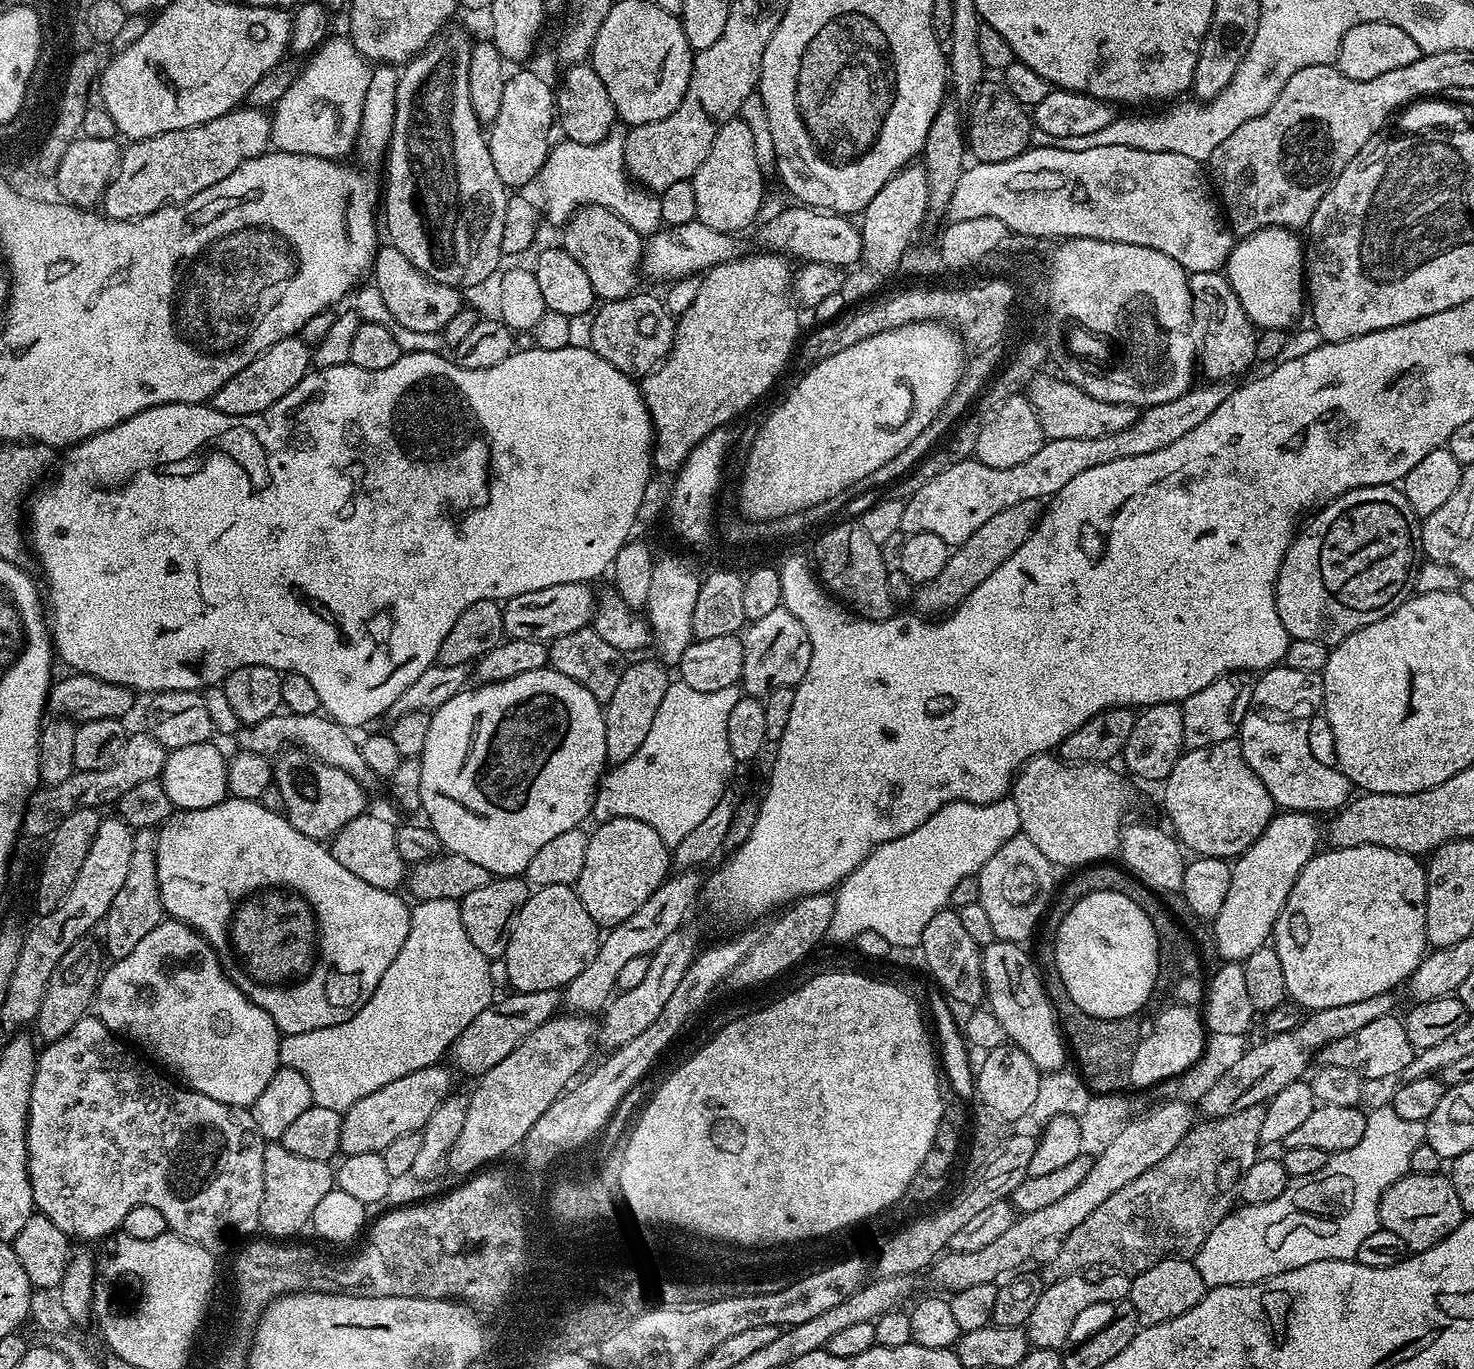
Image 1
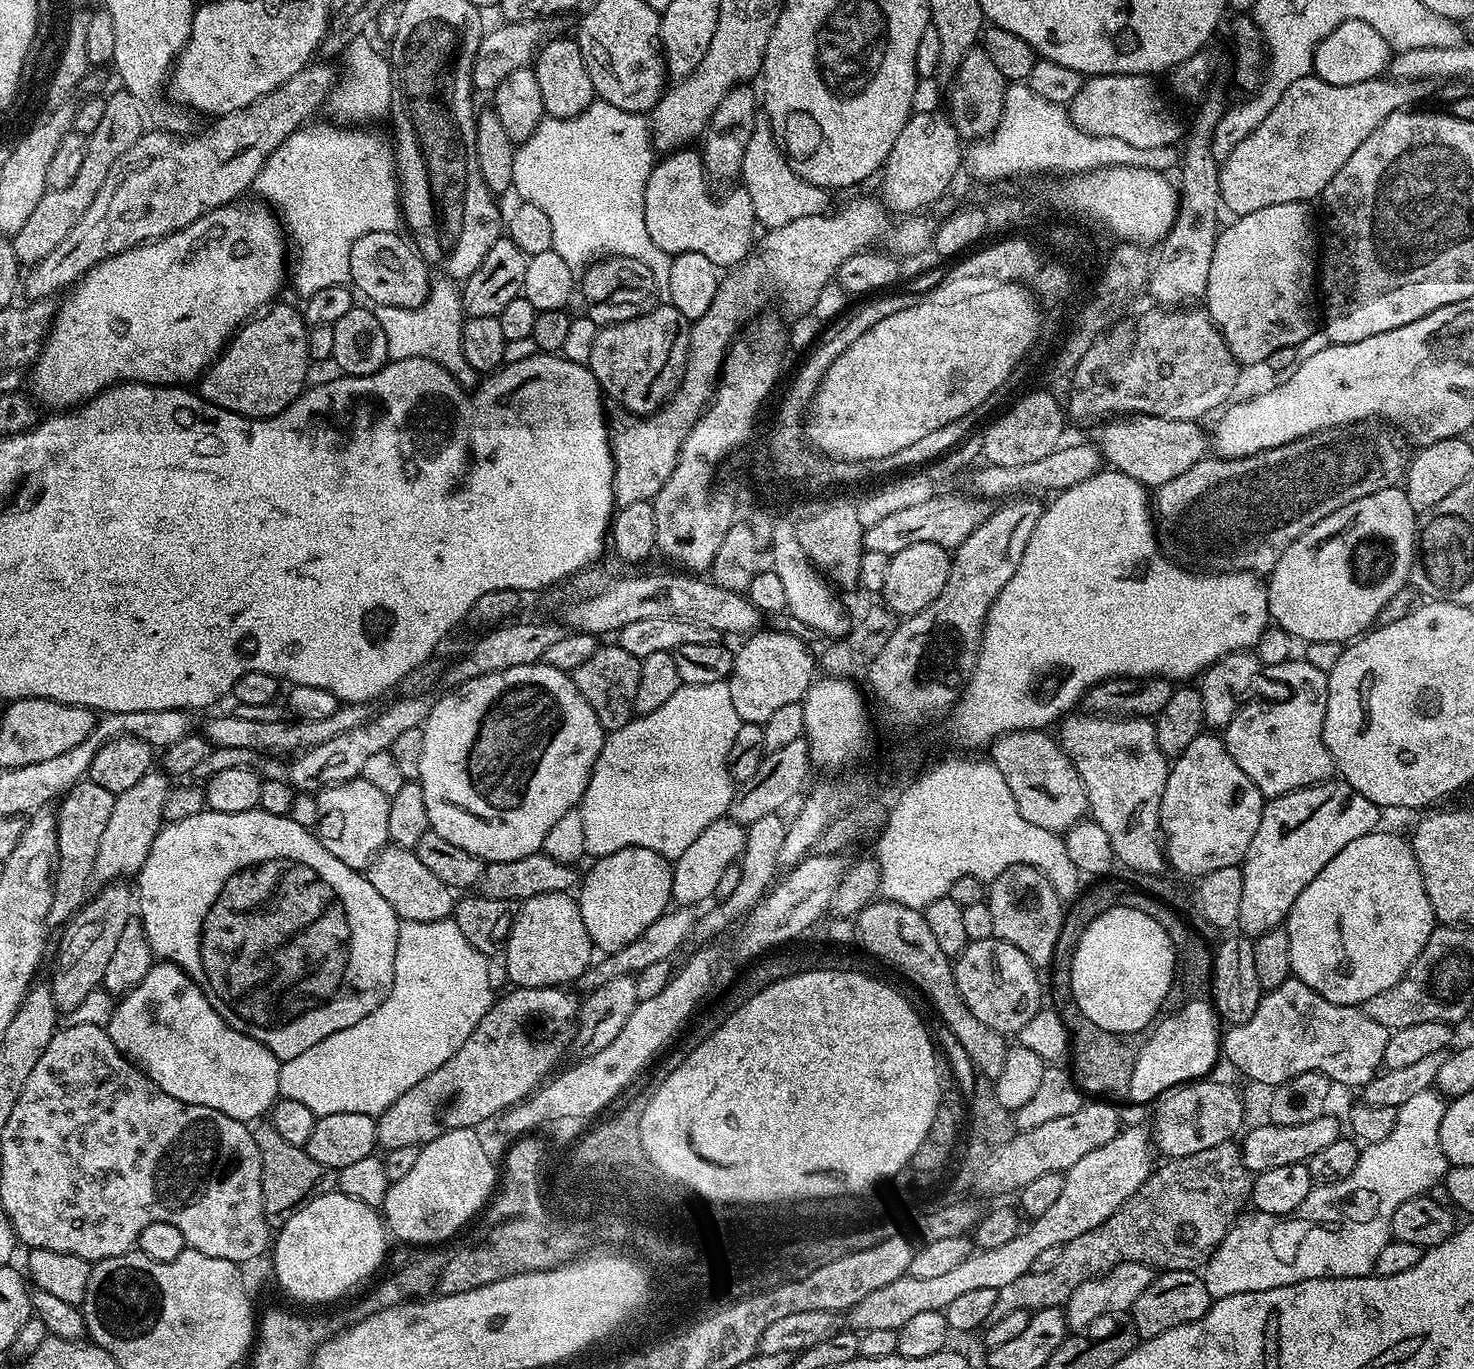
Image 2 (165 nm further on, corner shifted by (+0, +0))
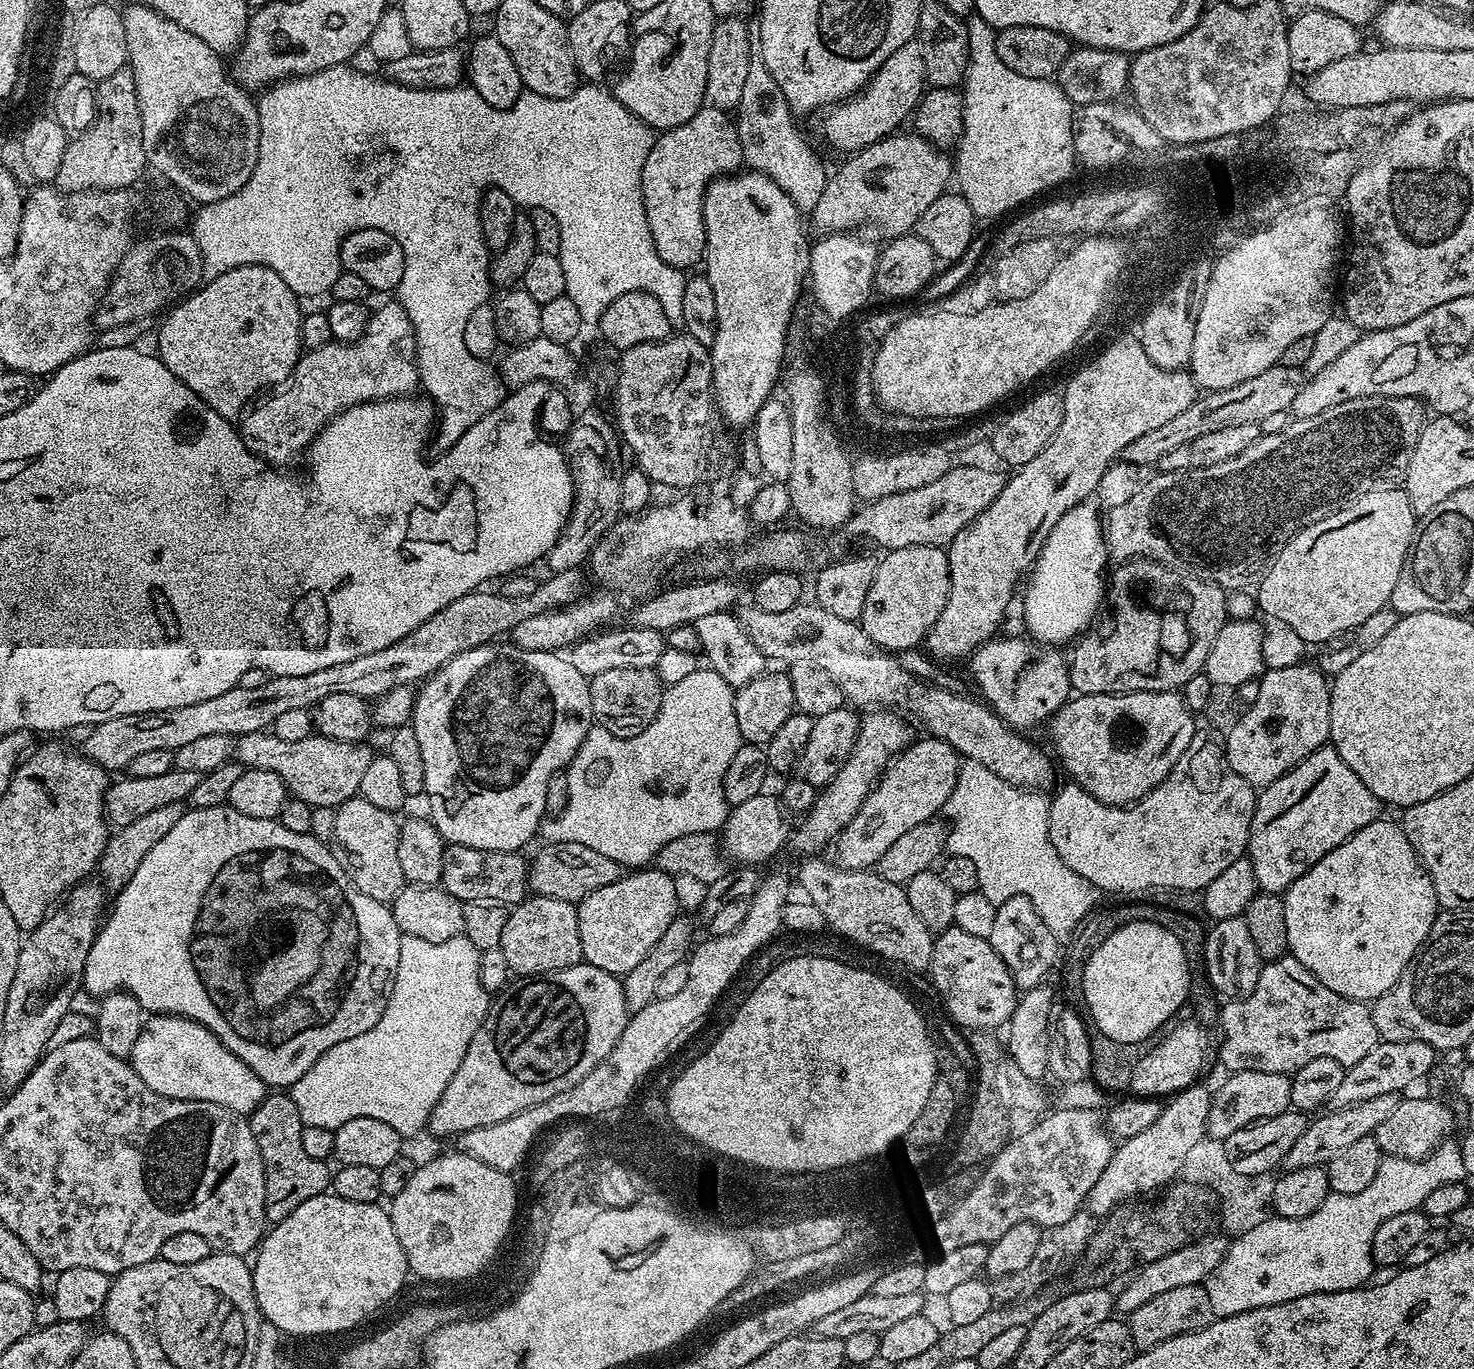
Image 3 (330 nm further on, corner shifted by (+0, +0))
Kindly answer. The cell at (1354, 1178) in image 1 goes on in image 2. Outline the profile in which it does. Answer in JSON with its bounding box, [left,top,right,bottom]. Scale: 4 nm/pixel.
[1202,1090,1449,1300]

